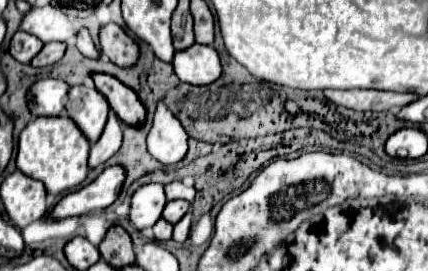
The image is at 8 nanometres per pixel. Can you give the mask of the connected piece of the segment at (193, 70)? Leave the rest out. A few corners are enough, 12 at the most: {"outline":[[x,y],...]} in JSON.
{"outline":[[193,43],[173,57],[175,75],[209,85],[221,75],[211,45]]}

